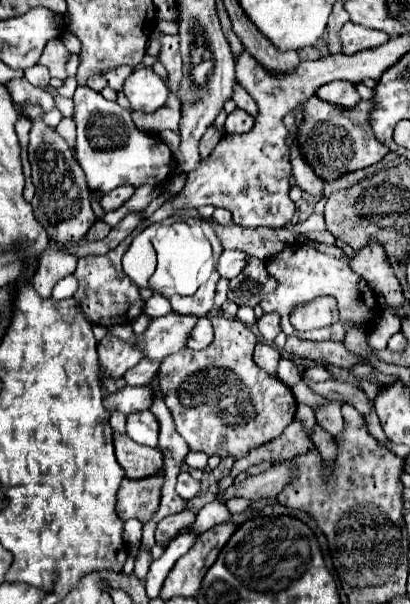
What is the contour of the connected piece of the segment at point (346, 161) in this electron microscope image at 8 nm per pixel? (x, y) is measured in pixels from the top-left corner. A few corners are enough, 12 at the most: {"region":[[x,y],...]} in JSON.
{"region":[[372,101],[340,111],[300,105],[298,143],[324,181],[390,153],[376,141]]}

